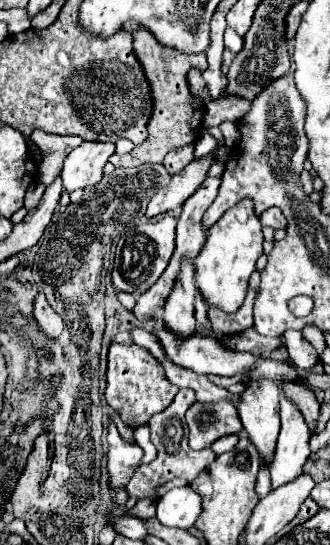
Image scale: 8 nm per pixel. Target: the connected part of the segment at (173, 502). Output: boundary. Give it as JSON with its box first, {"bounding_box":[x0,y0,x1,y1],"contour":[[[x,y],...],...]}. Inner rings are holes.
{"bounding_box":[156,487,202,529],"contour":[[[176,487],[156,503],[156,519],[166,527],[190,529],[202,511],[202,499],[190,487]]]}

